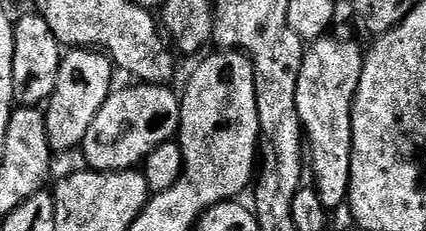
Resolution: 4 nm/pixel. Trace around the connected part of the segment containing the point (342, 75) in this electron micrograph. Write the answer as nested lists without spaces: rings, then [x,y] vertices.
[[[323,37],[309,44],[302,59],[296,99],[302,118],[302,130],[308,144],[308,163],[314,166],[312,186],[318,191],[323,205],[334,209],[350,197],[350,174],[354,160],[354,130],[352,119],[354,98],[362,77],[364,47],[354,39]]]

